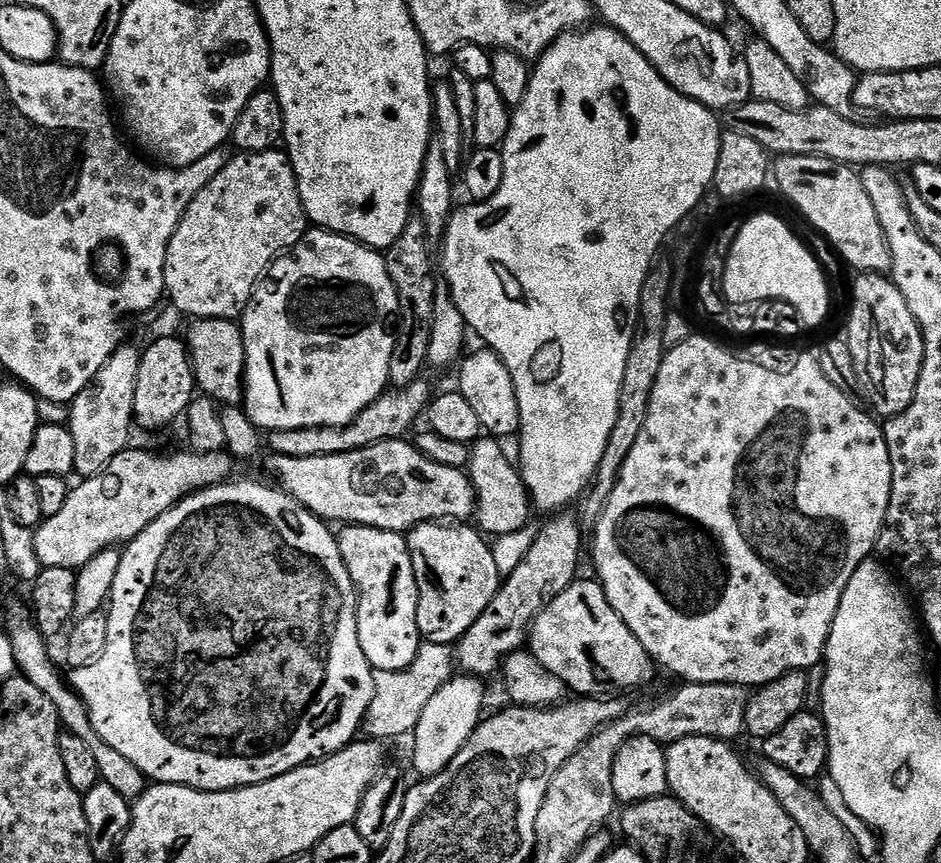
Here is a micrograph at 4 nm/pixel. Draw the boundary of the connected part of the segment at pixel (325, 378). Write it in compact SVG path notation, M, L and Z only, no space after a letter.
M309 230L296 243L291 252L285 252L272 263L267 276L257 284L252 301L248 303L242 317L244 341L246 342L246 366L244 367L244 398L242 407L250 422L265 433L278 430L302 430L303 428L341 428L346 426L366 406L370 406L379 396L384 395L390 381L390 358L396 345L396 329L400 307L398 294L394 290L394 282L390 282L390 274L386 270L383 255L377 249L367 248L359 244L351 236L339 236L327 230Z

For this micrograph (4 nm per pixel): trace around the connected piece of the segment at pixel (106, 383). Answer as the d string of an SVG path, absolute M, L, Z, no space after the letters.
M131 342L121 344L119 350L110 358L110 362L106 362L106 366L102 366L102 370L94 374L82 394L72 400L66 426L74 438L74 466L81 477L96 476L106 470L106 466L110 466L110 462L114 462L114 458L129 447L131 440L128 439L131 438L132 432L134 433L134 390L140 369L140 353L141 349L135 348Z

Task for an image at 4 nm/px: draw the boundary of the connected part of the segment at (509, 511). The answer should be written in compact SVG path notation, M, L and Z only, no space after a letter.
M496 438L477 440L471 445L472 462L466 469L472 481L472 489L476 492L475 523L481 533L492 538L509 536L529 527L531 520L528 519L531 518L532 512L534 513L532 497L528 494L524 479L520 477L519 467L504 457L500 444L501 441Z

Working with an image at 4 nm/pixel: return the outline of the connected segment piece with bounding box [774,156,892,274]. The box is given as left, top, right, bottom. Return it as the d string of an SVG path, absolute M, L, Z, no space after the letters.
M782 156L774 164L774 184L775 180L777 186L784 191L785 198L840 251L841 258L850 267L857 268L857 273L891 273L892 255L888 243L882 234L878 214L874 214L874 202L870 202L870 194L866 194L860 181L860 172L855 167L813 156Z

